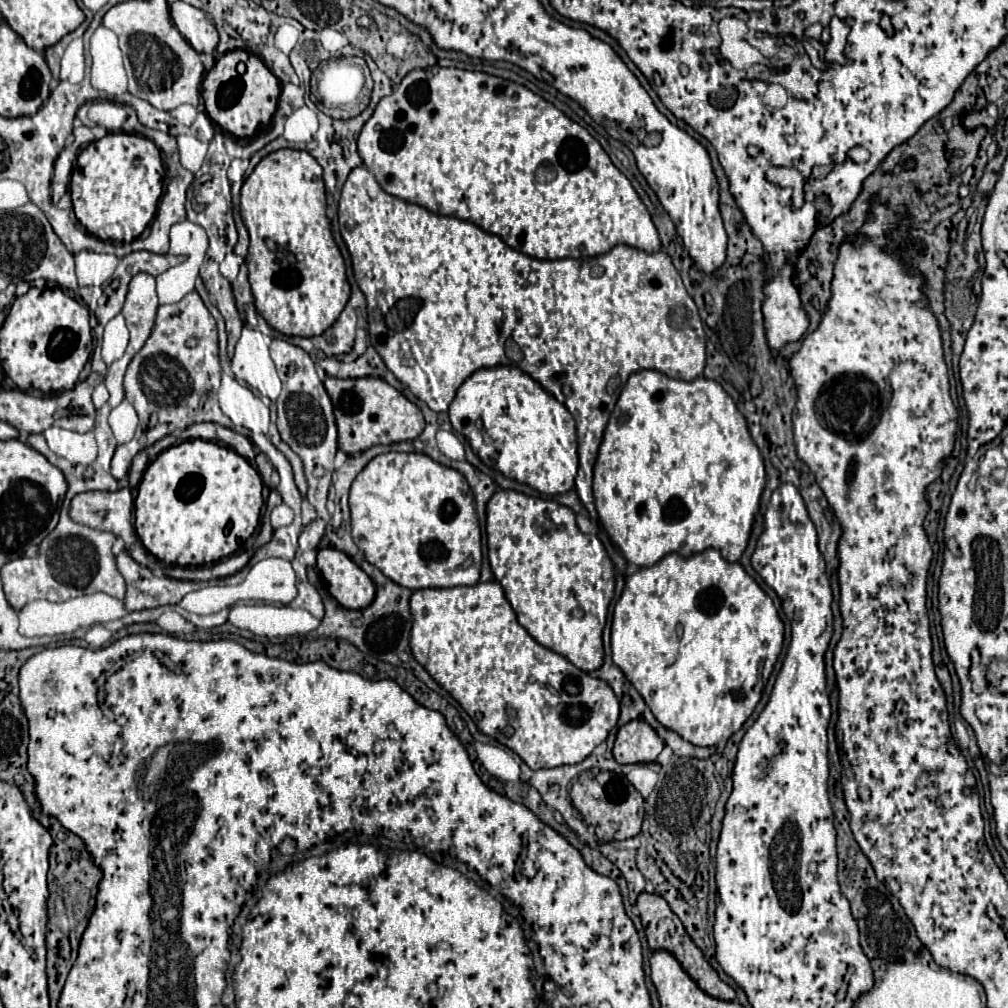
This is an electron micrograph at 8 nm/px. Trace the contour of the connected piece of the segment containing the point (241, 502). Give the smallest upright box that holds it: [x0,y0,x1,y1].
[134,439,262,567]

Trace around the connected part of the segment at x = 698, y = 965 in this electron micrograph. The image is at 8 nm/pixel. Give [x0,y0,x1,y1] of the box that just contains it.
[636,893,736,1001]

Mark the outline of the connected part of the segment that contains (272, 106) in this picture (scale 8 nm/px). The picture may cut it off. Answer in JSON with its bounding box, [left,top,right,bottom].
[202,49,280,139]

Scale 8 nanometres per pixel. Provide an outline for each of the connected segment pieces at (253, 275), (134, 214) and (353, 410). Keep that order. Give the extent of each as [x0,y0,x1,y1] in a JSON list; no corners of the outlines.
[[242,149,350,337],[70,133,164,243],[326,379,424,453]]

